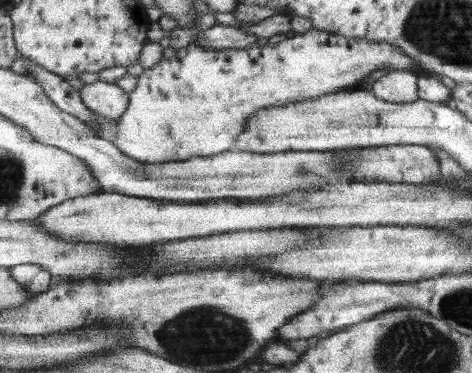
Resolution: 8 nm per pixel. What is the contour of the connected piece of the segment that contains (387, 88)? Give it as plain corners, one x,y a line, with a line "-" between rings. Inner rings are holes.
394,70
372,84
371,91
391,103
411,103
419,97
419,77
410,70

